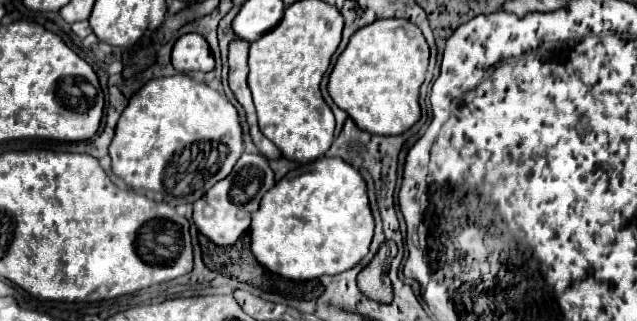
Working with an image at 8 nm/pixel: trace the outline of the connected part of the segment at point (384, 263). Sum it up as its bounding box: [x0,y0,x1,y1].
[357,240,397,304]

